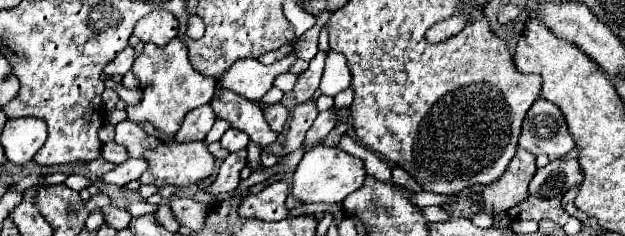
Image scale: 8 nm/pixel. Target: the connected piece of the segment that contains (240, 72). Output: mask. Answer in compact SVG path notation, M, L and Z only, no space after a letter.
M290 51L284 59L264 65L255 58L238 60L220 79L220 87L230 89L250 101L258 101L272 89L274 79L282 73L288 73L290 67L296 63L296 51Z

